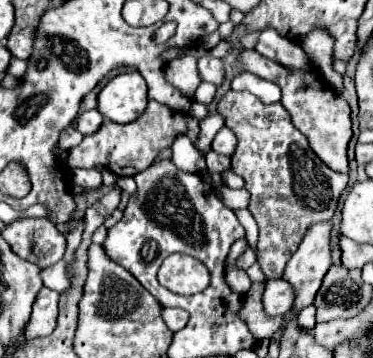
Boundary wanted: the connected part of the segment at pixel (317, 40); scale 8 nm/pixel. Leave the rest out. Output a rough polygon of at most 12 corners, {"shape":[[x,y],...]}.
{"shape":[[325,28],[309,32],[301,42],[309,60],[337,92],[343,74],[333,70],[333,36]]}

